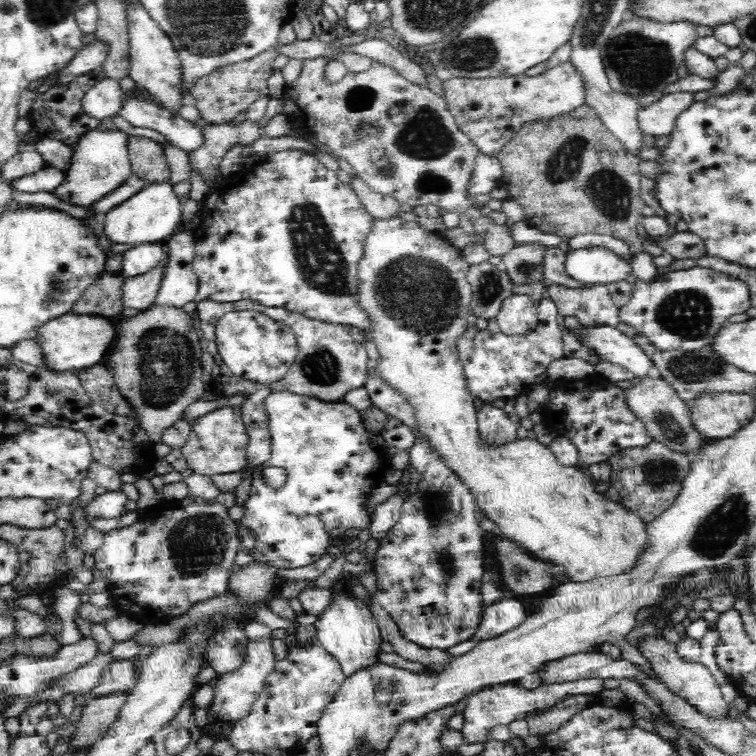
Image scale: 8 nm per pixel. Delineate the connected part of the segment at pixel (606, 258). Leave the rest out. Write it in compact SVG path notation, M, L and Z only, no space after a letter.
M604 246L578 248L566 253L566 274L582 284L610 284L632 274L630 259L624 259Z

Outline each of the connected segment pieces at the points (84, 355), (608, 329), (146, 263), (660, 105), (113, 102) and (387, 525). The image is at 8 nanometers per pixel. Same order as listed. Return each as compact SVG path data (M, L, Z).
M66 313L54 317L41 327L38 327L38 345L42 350L46 362L46 369L51 371L80 372L100 364L106 359L106 354L113 348L116 334L117 319L106 318L98 315L78 315Z
M574 316L565 317L565 326L571 335L579 336L579 340L583 340L583 344L590 348L600 360L626 368L634 374L635 378L646 377L654 373L655 365L652 359L646 356L644 350L630 336L626 336L617 328L608 324L592 324L590 328L585 328L585 324L581 324L581 321Z
M161 243L136 244L122 256L122 268L126 277L141 275L156 266L166 254L165 245Z
M673 92L662 95L647 107L638 108L638 128L644 135L668 136L674 130L674 120L694 102L694 93Z
M104 77L86 91L82 108L86 114L107 123L111 117L118 114L121 103L120 83L113 78Z
M398 492L398 494L390 496L374 509L369 528L370 538L378 539L381 542L388 536L389 530L402 516L402 507L405 499L403 492Z

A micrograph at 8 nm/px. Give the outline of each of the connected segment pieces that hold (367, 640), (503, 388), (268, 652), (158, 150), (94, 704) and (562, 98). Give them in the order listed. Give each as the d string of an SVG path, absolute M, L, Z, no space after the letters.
M337 589L333 599L317 617L313 624L317 631L315 640L338 659L346 677L359 671L359 668L372 667L378 662L383 638L373 612L363 600L354 597L347 589Z
M550 298L537 304L537 327L522 336L507 336L503 332L490 332L468 325L458 338L458 360L466 377L466 389L473 398L492 403L496 398L512 399L525 395L535 384L536 378L546 373L554 360L564 358L563 335L558 328L558 309Z
M271 640L248 642L242 666L236 668L234 672L221 675L213 686L214 699L212 706L206 709L207 725L201 728L203 735L211 737L214 741L228 740L230 738L230 732L234 730L234 725L243 716L250 714L258 694L263 690L266 676L270 674L276 661L273 655Z
M129 136L131 174L147 184L170 181L170 166L163 145L148 138Z
M113 692L106 696L89 698L87 704L83 706L80 720L76 722L75 735L70 740L66 739L66 746L70 747L70 751L74 751L74 754L76 754L78 750L90 748L98 740L102 740L106 730L118 718L118 713L122 710L124 702L126 702L126 696L127 692Z
M568 61L538 76L525 74L498 78L452 77L444 80L443 98L457 125L480 153L496 157L524 123L566 115L586 102L584 77Z

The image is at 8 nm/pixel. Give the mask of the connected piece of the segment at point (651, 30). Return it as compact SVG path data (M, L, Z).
M628 15L612 34L599 44L605 73L613 91L635 97L663 91L665 86L676 82L678 67L684 64L686 50L698 38L696 23L658 22Z

